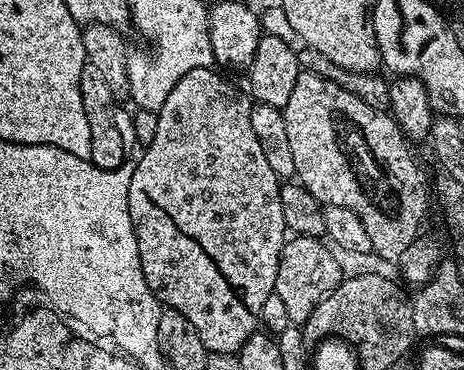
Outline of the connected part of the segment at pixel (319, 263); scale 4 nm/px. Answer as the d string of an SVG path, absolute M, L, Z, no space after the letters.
M293 236L286 241L279 256L279 272L275 276L273 293L283 300L290 323L305 323L307 316L315 312L315 304L319 304L319 300L327 297L341 283L341 262L332 252L321 238Z

